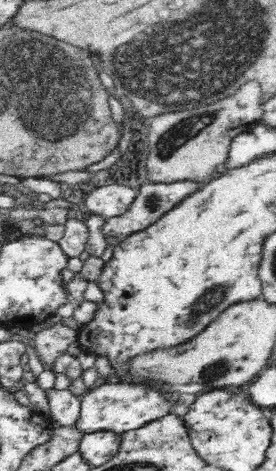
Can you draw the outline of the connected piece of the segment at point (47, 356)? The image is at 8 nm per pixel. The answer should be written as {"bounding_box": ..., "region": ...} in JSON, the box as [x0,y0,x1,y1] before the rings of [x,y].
{"bounding_box":[31,325,78,370],"region":[[[63,325],[39,331],[31,338],[40,362],[48,370],[54,370],[57,359],[67,353],[67,348],[78,341],[78,331]]]}

